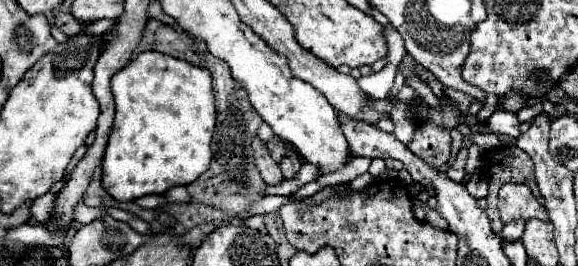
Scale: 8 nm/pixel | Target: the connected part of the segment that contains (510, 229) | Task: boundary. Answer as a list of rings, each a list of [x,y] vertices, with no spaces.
[[[513,220],[513,222],[505,224],[503,232],[501,232],[501,238],[503,240],[519,240],[521,234],[523,234],[523,226],[525,226],[523,220]]]

